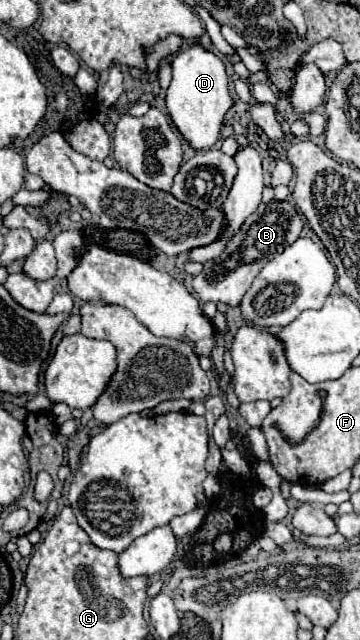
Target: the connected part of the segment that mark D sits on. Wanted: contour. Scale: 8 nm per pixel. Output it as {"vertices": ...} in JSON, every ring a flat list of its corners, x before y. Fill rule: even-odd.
{"vertices":[[193,45,187,51,179,51,171,67,173,81,167,89,167,111,191,149,211,149,219,141,219,129,223,125,225,113,233,105,225,65,215,53,205,51,201,45]]}

